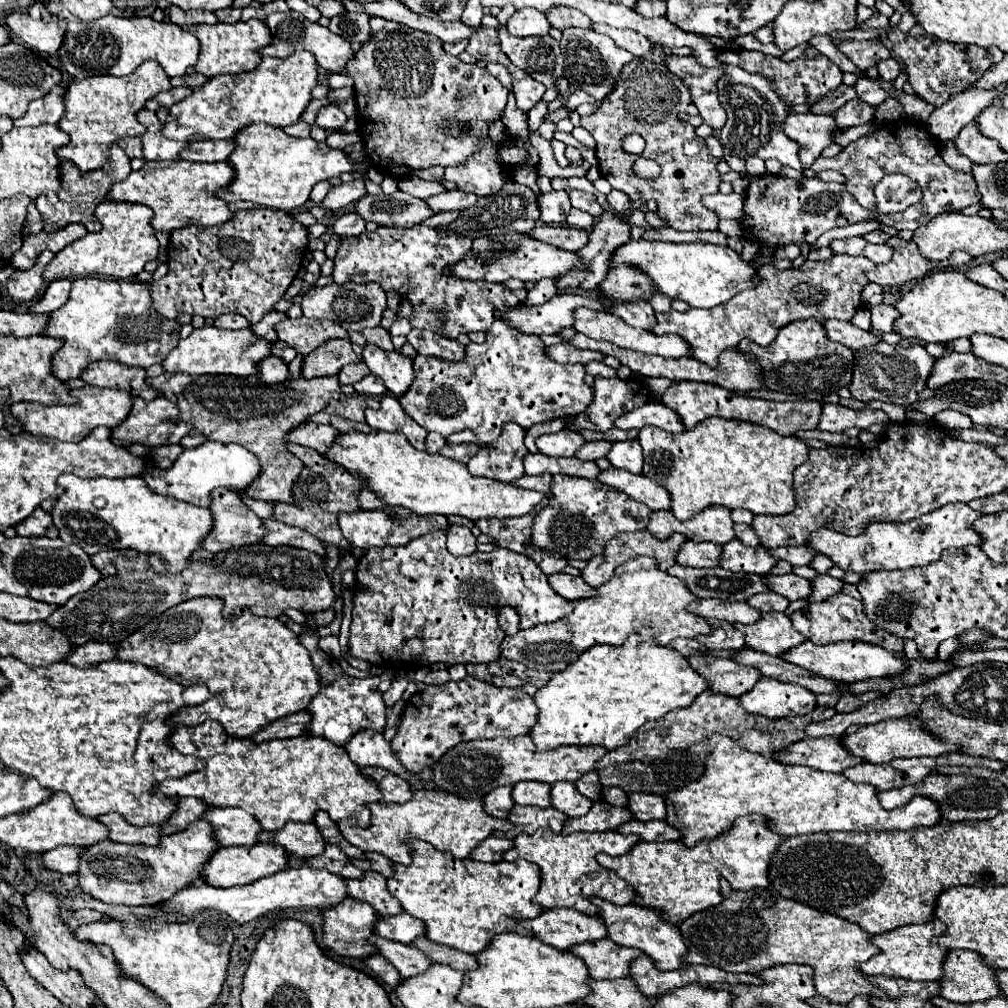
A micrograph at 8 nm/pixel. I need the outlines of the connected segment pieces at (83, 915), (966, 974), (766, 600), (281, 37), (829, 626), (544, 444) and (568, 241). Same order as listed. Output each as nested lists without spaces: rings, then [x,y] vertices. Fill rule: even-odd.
[[[79,909],[79,911],[73,913],[73,917],[71,917],[71,921],[67,921],[67,925],[69,925],[71,929],[77,929],[77,927],[83,925],[83,923],[103,921],[103,919],[111,919],[111,917],[105,915],[105,913],[99,913],[99,911],[95,911],[95,909]]]
[[[953,949],[945,961],[945,975],[939,979],[941,997],[955,1003],[987,1001],[1001,995],[997,971],[981,961],[977,953]]]
[[[761,593],[761,595],[755,595],[753,599],[747,601],[749,605],[757,607],[759,611],[787,611],[789,609],[789,599],[787,597],[781,597],[777,593]]]
[[[293,11],[271,13],[267,17],[267,25],[269,25],[271,33],[273,33],[273,43],[269,47],[263,47],[261,55],[285,59],[285,57],[289,57],[289,55],[293,55],[297,51],[311,51],[315,55],[315,59],[317,59],[317,65],[331,71],[331,73],[341,73],[345,69],[347,61],[351,61],[355,57],[355,51],[351,49],[349,41],[335,35],[327,27],[321,27],[319,23],[311,23],[309,19],[305,19],[299,13],[293,13]]]
[[[839,593],[839,595],[833,595],[821,603],[811,603],[807,605],[805,609],[799,609],[791,615],[791,621],[793,621],[793,627],[803,633],[809,641],[813,643],[833,643],[833,641],[847,641],[847,639],[857,639],[857,641],[867,641],[867,643],[877,643],[885,649],[893,649],[897,653],[903,651],[903,641],[901,637],[893,635],[893,633],[885,633],[885,629],[877,629],[877,625],[873,625],[873,621],[869,621],[869,617],[865,617],[865,609],[861,605],[861,601],[845,595],[845,593]],[[843,607],[849,607],[853,609],[853,617],[847,615],[843,617],[841,609]]]
[[[563,429],[551,435],[541,435],[537,439],[539,451],[549,457],[573,457],[581,445],[585,445],[585,439],[581,437],[581,433],[571,429]]]
[[[537,225],[529,235],[563,251],[581,251],[589,241],[587,229],[575,229],[565,225]]]

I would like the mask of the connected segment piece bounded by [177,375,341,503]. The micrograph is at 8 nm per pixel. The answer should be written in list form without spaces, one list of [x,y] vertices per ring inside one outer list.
[[[201,375],[195,377],[193,385],[179,395],[177,407],[181,409],[179,421],[191,423],[197,431],[207,435],[207,439],[243,445],[259,457],[263,473],[245,489],[251,499],[289,503],[293,501],[293,485],[305,467],[301,465],[299,457],[289,453],[285,437],[297,425],[309,421],[309,415],[323,411],[333,397],[341,397],[341,385],[335,375],[313,379],[299,377],[279,385],[269,385],[257,375]]]

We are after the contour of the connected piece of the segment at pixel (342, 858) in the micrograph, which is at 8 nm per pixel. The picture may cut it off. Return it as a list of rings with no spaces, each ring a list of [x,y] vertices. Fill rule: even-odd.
[[[327,845],[325,851],[323,851],[323,855],[309,859],[309,865],[311,865],[311,867],[317,867],[317,869],[325,867],[327,871],[337,873],[337,875],[343,875],[343,877],[347,877],[347,879],[365,875],[365,871],[359,869],[359,867],[355,867],[355,865],[351,863],[351,859],[349,859],[345,853],[341,853],[341,849],[337,849],[337,845]]]

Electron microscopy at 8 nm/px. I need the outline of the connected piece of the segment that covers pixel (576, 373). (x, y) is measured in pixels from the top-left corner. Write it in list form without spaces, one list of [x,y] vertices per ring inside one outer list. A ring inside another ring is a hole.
[[[497,319],[491,329],[487,331],[485,343],[477,345],[471,343],[467,349],[467,357],[461,363],[451,363],[435,357],[423,357],[417,355],[413,359],[415,369],[415,381],[409,387],[409,393],[399,399],[403,409],[411,419],[415,419],[421,427],[427,431],[437,431],[443,437],[449,437],[455,431],[473,431],[483,443],[493,443],[503,423],[515,421],[529,429],[535,423],[557,419],[557,417],[575,417],[583,413],[589,403],[593,401],[593,391],[589,385],[585,385],[583,375],[585,369],[579,363],[557,363],[545,353],[545,345],[537,335],[521,333],[519,329],[513,329],[511,325],[505,325],[505,321]]]

